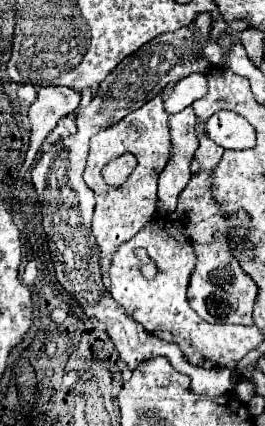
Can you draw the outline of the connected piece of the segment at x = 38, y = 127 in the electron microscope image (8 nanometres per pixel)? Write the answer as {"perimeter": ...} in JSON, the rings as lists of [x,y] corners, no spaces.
{"perimeter":[[[39,86],[35,102],[29,106],[29,132],[30,142],[27,158],[23,162],[23,170],[18,174],[26,174],[37,161],[41,151],[41,144],[47,134],[57,126],[59,118],[71,114],[79,106],[81,94],[73,92],[65,86]]]}

